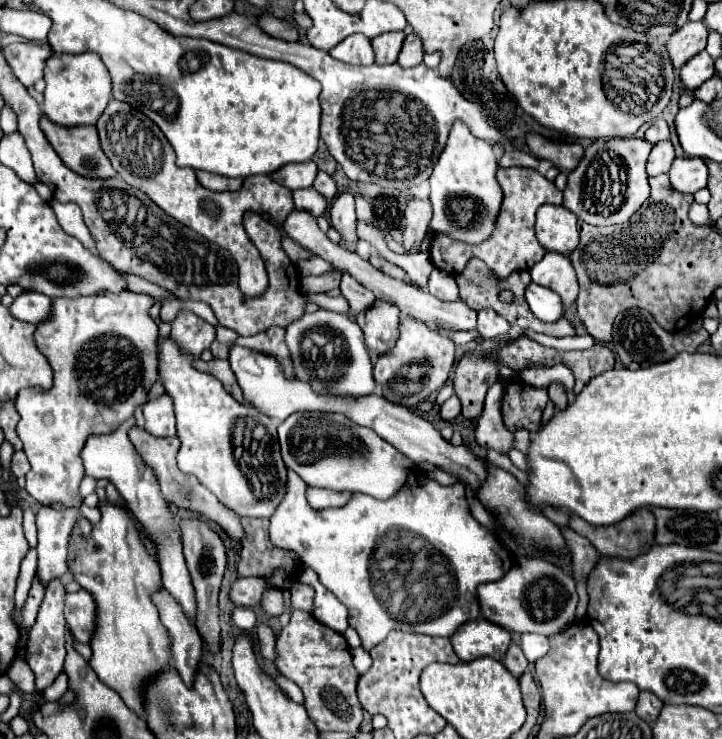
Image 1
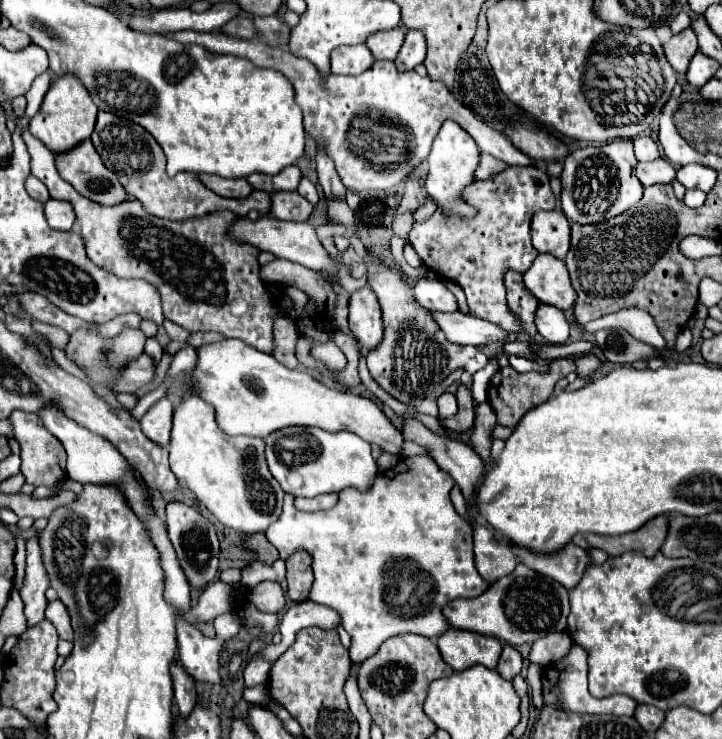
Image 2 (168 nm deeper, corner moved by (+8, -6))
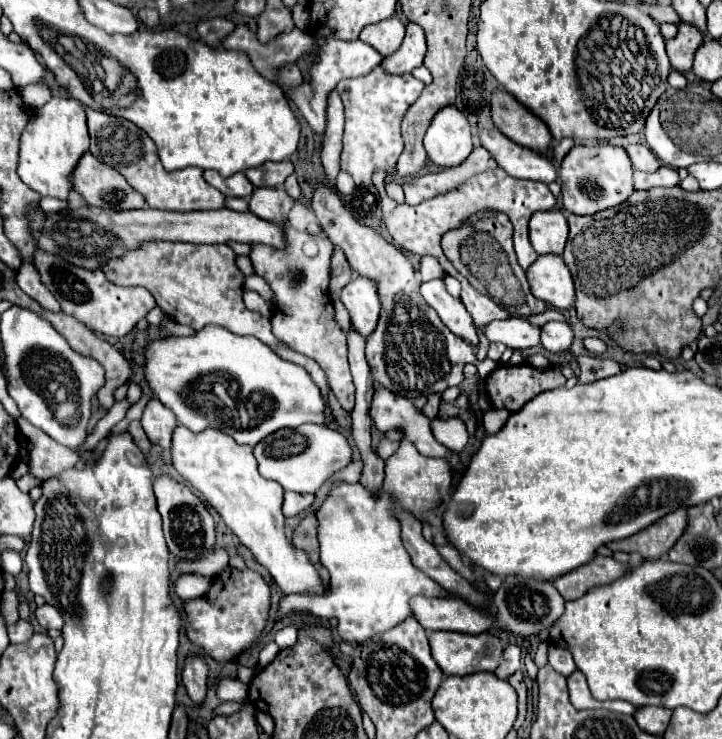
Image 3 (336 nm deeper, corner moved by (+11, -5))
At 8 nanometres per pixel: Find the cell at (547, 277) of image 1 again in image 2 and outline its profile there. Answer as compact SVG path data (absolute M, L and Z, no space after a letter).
M537 255L529 271L523 275L525 285L539 301L553 305L561 311L567 311L573 307L577 293L571 287L569 271L565 267L565 261L551 257L551 255Z

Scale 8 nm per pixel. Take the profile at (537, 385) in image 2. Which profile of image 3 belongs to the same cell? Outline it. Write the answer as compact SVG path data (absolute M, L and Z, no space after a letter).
M498 366L486 378L486 390L492 408L506 408L518 412L534 396L564 386L566 378L558 366L546 370L522 366Z

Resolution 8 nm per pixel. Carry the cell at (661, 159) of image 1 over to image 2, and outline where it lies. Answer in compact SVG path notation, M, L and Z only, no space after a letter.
M663 157L659 161L637 165L637 177L643 187L657 185L657 183L671 183L675 179L675 173L677 171L673 169L673 165L669 161L665 161Z

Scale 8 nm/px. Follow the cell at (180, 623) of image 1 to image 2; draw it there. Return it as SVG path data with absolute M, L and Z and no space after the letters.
M173 663L171 667L171 677L173 677L173 689L175 689L175 703L179 707L181 717L189 717L197 703L197 693L195 693L195 681L183 673L183 667L179 663Z

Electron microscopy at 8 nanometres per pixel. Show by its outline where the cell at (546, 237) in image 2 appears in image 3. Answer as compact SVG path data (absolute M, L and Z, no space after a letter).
M560 210L534 212L530 218L530 242L538 254L562 254L568 238L566 216Z

